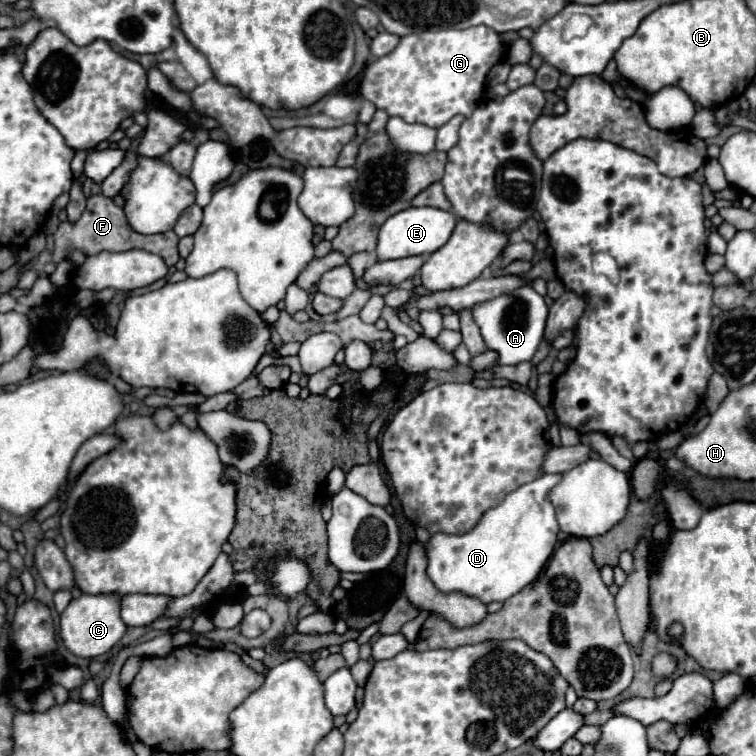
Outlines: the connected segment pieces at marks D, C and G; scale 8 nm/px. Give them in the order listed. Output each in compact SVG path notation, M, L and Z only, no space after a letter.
M539 476L537 480L519 486L497 506L487 510L473 530L465 534L435 532L425 544L427 576L443 594L461 592L479 598L483 604L505 602L535 582L553 554L559 526L555 508L545 500L547 492L561 480L559 476Z
M81 594L79 598L71 600L59 622L59 636L63 640L63 646L79 658L93 658L109 652L125 634L125 630L127 626L119 616L119 596L115 594Z
M471 26L465 30L445 28L403 36L393 52L373 60L365 68L361 96L389 116L403 118L407 124L441 128L455 114L473 114L483 102L487 72L505 54L507 46L501 36L487 26Z

